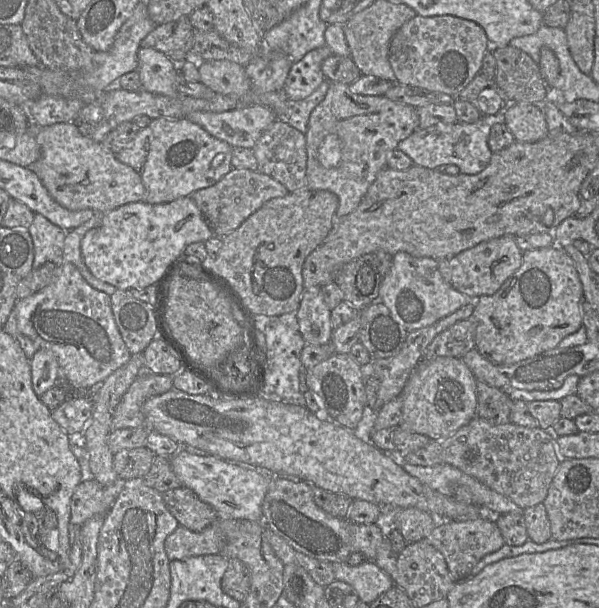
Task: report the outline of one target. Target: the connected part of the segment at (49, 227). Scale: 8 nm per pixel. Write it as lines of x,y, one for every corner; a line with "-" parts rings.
36,213
28,231
34,246
33,269
47,262
62,264
64,241
67,231

